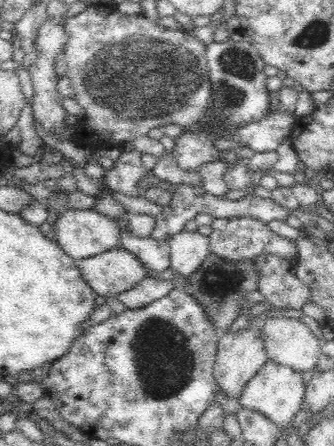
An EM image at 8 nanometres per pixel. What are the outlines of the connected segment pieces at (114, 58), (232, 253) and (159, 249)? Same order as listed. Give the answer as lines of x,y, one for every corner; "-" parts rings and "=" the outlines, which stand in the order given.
109,5
90,6
75,15
73,18
64,18
66,30
66,46
62,59
65,59
68,70
66,70
66,79
70,82
70,88
74,93
73,100
80,105
83,118
74,125
74,132
76,133
74,142
77,147
82,148
82,144
88,144
84,140
90,140
92,144
98,146
113,146
122,148
126,142
131,142
138,136
146,136
153,128
164,127
168,124
179,124
183,131
193,131
195,128
206,127
206,129
217,129
217,124
213,122
213,118
209,116
209,107
212,106
212,89
210,89
210,76
207,68
207,59
205,56
206,48
193,35
185,34
179,29
170,29
164,26
156,25
154,22
146,19
142,14
138,15
124,15
117,10
114,10
=
249,216
229,220
214,220
206,230
209,237
210,252
232,261
255,259
262,254
275,254
280,258
296,262
298,247
296,241
280,237
268,227
268,223
=
120,229
120,247
138,257
150,272
164,272
170,268
169,244
150,237
137,237
129,230

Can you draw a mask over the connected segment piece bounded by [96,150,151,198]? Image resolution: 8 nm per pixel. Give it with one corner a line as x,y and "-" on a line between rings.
122,150
120,157
114,162
110,170
97,180
98,185
106,185
120,194
130,198
144,198
146,188
140,187
140,182
150,176
151,171
144,168
138,151
125,152

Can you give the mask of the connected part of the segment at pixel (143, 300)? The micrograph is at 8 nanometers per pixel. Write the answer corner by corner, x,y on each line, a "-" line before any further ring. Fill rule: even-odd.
147,276
144,280
140,280
134,288
126,290
126,293
121,293
117,299
128,310
142,309
144,306
165,298
172,289
174,289
172,281

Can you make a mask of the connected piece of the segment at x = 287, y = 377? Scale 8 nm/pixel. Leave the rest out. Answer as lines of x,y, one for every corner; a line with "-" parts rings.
266,361
260,370
246,383
239,396
242,408
258,412
269,418
280,430
290,424
292,418
300,410
306,390
307,377
288,366
282,366
274,361

